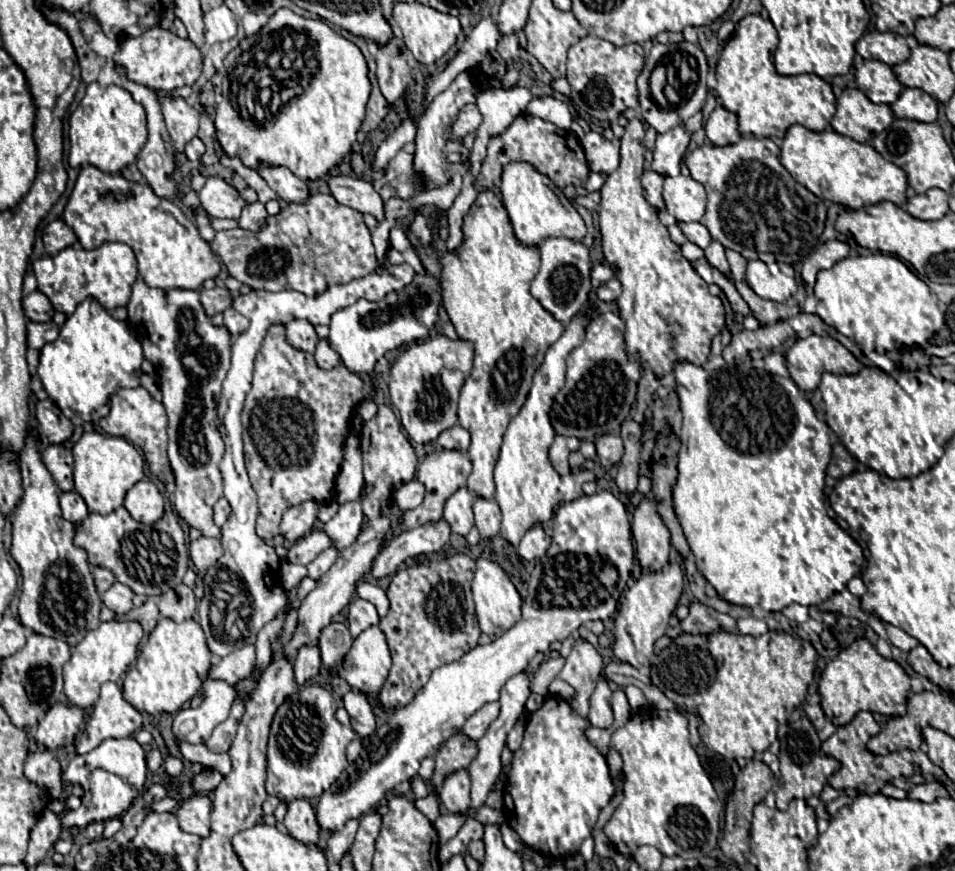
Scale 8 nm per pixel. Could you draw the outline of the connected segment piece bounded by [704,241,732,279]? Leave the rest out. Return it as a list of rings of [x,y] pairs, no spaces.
[[[712,241],[706,249],[704,249],[704,253],[706,253],[706,261],[712,265],[712,267],[716,267],[724,277],[732,277],[730,275],[730,267],[728,267],[728,261],[726,261],[726,257],[724,257],[724,247],[718,243],[718,241]]]

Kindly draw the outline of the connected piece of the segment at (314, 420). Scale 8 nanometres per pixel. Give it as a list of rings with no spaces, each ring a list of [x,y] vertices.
[[[272,325],[262,341],[262,347],[254,363],[252,389],[246,395],[246,405],[242,411],[242,437],[244,437],[244,457],[248,477],[258,495],[258,521],[256,533],[268,541],[278,535],[278,525],[282,513],[306,499],[328,503],[334,499],[334,479],[342,461],[342,441],[348,435],[348,421],[352,411],[368,397],[364,381],[348,373],[344,365],[330,371],[320,369],[314,357],[294,349],[284,335],[284,325]]]

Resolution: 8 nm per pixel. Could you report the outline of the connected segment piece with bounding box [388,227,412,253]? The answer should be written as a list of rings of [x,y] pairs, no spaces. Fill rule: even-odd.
[[[398,227],[390,229],[390,237],[388,237],[388,241],[390,241],[390,243],[392,243],[392,247],[394,247],[394,249],[398,249],[400,253],[402,253],[402,251],[406,251],[408,247],[412,247],[410,239],[406,237],[406,233],[404,233],[404,231],[400,231]]]

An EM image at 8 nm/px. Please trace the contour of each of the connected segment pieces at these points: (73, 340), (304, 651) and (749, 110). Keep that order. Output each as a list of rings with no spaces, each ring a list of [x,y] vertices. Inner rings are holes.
[[[88,297],[86,301],[82,301],[78,305],[78,309],[60,327],[58,339],[52,343],[46,343],[42,347],[38,375],[42,379],[46,393],[54,399],[54,403],[62,409],[64,415],[66,415],[66,411],[70,411],[70,415],[76,415],[82,421],[98,423],[104,415],[108,415],[110,397],[114,395],[114,391],[118,391],[122,387],[138,387],[140,385],[142,361],[144,361],[144,355],[142,355],[140,341],[132,335],[128,323],[110,317],[110,313],[96,299]]]
[[[300,647],[296,659],[294,659],[294,677],[298,685],[304,685],[312,677],[318,675],[318,669],[322,665],[320,661],[320,649],[318,647]]]
[[[746,15],[720,51],[716,67],[716,95],[728,111],[736,113],[740,135],[752,133],[756,137],[782,139],[796,123],[816,133],[824,131],[836,111],[836,105],[832,103],[836,99],[830,83],[818,75],[778,75],[774,69],[772,49],[776,49],[776,29],[772,21],[762,19],[760,15]]]

